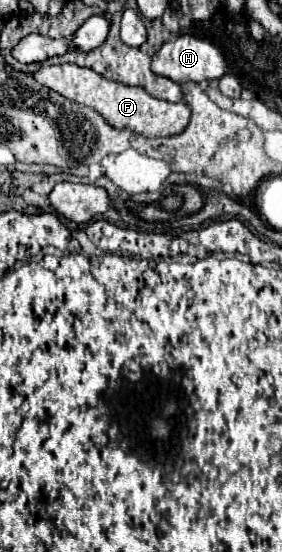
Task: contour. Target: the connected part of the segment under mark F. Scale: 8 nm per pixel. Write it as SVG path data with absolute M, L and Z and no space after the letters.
M58 64L58 66L42 66L32 74L34 80L40 84L52 88L54 92L62 94L64 98L70 98L78 104L84 104L92 110L96 110L112 128L130 128L132 132L138 132L142 136L172 136L180 134L188 120L190 120L190 108L184 102L166 102L150 96L146 90L138 86L120 84L114 80L106 80L104 76L96 74L90 68L82 68L76 64Z

